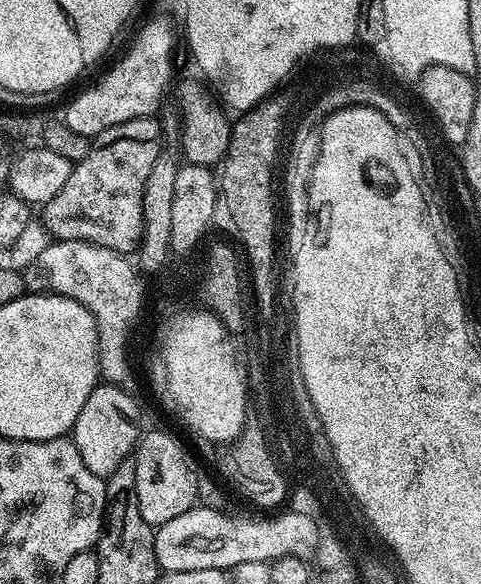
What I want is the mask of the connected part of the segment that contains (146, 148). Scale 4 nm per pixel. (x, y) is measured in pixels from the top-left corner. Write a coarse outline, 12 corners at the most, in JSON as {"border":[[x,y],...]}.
{"border":[[152,117],[94,137],[99,172],[42,205],[55,240],[131,254],[158,158]]}

